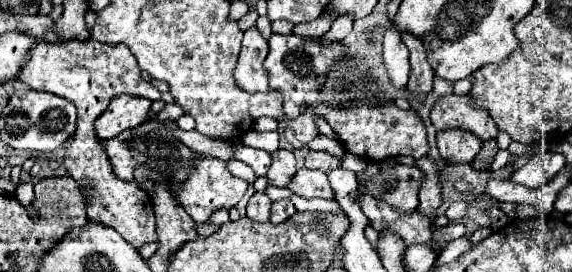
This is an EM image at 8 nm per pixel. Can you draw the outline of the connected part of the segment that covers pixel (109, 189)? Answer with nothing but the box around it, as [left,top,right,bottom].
[19,39,161,247]

